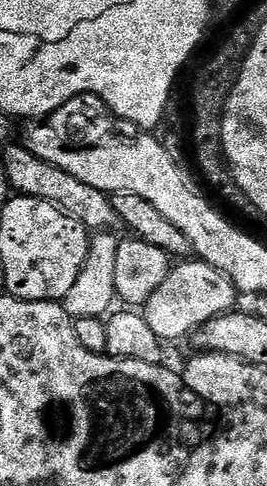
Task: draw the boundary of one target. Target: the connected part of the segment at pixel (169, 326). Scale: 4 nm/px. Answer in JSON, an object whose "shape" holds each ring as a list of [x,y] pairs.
{"shape":[[[183,260],[167,273],[161,288],[153,292],[141,313],[145,320],[149,320],[149,328],[157,332],[159,341],[170,344],[178,338],[190,339],[206,322],[232,313],[236,306],[237,291],[225,272],[202,260]]]}

